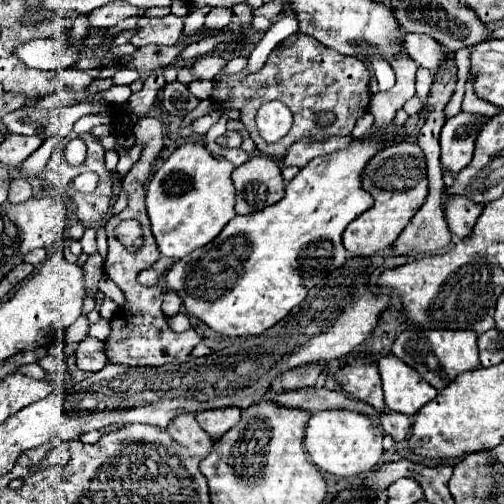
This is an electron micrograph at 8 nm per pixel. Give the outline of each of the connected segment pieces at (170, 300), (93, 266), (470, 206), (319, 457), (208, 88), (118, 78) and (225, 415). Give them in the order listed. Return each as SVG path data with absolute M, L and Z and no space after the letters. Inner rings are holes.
M168 290L168 292L166 292L166 296L164 296L164 304L162 304L162 310L164 310L164 314L170 318L170 316L174 316L174 314L180 310L180 306L182 306L182 302L180 302L180 296L178 296L176 292Z
M94 252L94 254L88 254L88 260L84 264L84 272L86 272L86 294L88 296L96 296L96 282L104 276L104 270L102 270L102 264L104 264L104 258Z
M462 196L448 198L446 220L448 220L448 228L452 230L452 234L456 238L460 238L460 240L468 238L472 234L472 228L474 228L480 214L482 214L480 204L474 204Z
M326 410L314 412L308 428L304 446L312 462L322 470L336 476L358 476L372 470L382 456L382 436L380 426L366 414L348 412L348 410Z
M193 80L188 85L190 92L200 100L210 98L212 96L213 84L209 80Z
M122 68L114 74L112 78L112 86L130 86L132 82L136 82L140 78L140 74L136 70L130 70L130 68Z
M220 408L220 410L204 410L196 414L198 424L214 438L222 438L226 430L236 426L240 422L240 408Z

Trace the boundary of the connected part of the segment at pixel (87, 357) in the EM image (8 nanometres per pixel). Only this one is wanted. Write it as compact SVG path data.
M84 338L76 348L76 366L84 372L100 371L108 362L104 344L96 338Z

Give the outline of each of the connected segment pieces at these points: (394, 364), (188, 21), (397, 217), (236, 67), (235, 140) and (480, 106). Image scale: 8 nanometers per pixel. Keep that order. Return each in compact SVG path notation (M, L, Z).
M388 354L378 360L382 390L386 406L394 412L414 416L424 404L436 398L436 388L432 388L416 370L406 366L396 356Z
M206 6L201 9L195 10L189 16L185 18L183 35L189 36L196 33L199 33L204 25L204 17L209 13L211 7Z
M398 142L386 146L378 152L366 166L362 174L362 186L374 196L374 206L362 216L350 222L344 230L344 248L352 254L378 254L392 246L412 216L422 208L428 196L428 176L426 176L426 158L418 144Z
M244 56L234 58L225 65L220 74L227 75L228 73L229 75L232 75L238 73L246 66L247 61L247 58L244 58Z
M226 132L226 134L222 134L216 142L222 144L222 146L226 146L226 148L238 148L240 142L242 142L242 138L240 138L238 132Z
M468 78L466 82L466 94L464 94L464 104L462 104L462 112L470 112L470 114L488 114L488 117L496 116L502 112L502 108L482 102L480 98L476 98L476 94L472 94L472 78Z

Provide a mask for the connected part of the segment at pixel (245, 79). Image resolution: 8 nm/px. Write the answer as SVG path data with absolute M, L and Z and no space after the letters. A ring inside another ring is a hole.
M292 34L284 40L284 44L280 48L276 48L268 62L264 64L264 68L252 76L228 76L222 78L220 82L214 82L214 100L218 104L224 104L226 98L232 94L234 96L234 106L236 110L240 110L242 114L242 122L248 128L252 140L256 142L256 148L260 152L264 152L266 156L272 156L276 160L284 158L286 150L300 138L314 138L314 140L326 140L332 136L350 136L354 122L368 112L370 106L370 72L364 66L364 62L360 62L358 58L348 58L336 50L326 48L324 44L320 44L316 38L304 36L304 34ZM268 100L280 100L284 104L290 106L296 122L292 124L292 130L288 132L288 138L282 138L276 144L268 144L260 138L258 130L256 130L256 122L254 116L258 112L258 108L268 102ZM316 112L334 112L336 114L336 122L328 128L318 128L316 126Z

